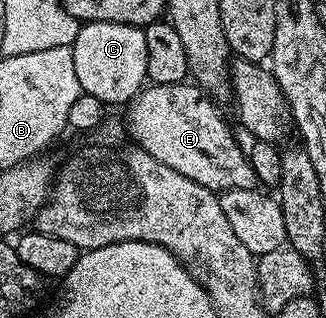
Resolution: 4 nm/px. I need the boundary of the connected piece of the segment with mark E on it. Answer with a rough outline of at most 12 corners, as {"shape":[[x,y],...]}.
{"shape":[[145,86],[129,140],[217,193],[252,175],[200,87]]}

